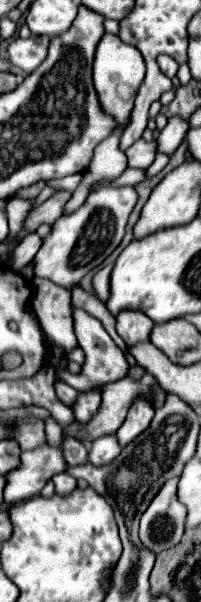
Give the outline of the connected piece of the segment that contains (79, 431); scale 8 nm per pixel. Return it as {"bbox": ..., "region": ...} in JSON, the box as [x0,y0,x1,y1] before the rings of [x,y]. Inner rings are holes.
{"bbox":[63,374,165,444],"region":[[[145,374],[141,380],[123,378],[123,380],[117,380],[117,382],[107,384],[107,386],[101,390],[101,398],[103,398],[103,400],[101,400],[101,408],[99,408],[97,416],[93,416],[93,420],[89,420],[89,422],[85,422],[85,424],[69,424],[69,426],[65,426],[65,428],[63,428],[63,434],[65,434],[65,436],[73,436],[75,440],[81,440],[83,444],[85,444],[85,440],[89,440],[89,444],[91,444],[91,442],[97,440],[99,436],[115,434],[117,428],[125,422],[125,416],[127,416],[127,410],[129,410],[133,398],[135,398],[139,392],[145,394],[145,396],[149,396],[149,390],[153,392],[153,396],[151,396],[153,406],[155,406],[155,408],[161,408],[161,404],[165,402],[165,390],[161,390],[159,384],[157,384],[157,380],[155,380],[153,376],[149,376],[149,374]]]}

